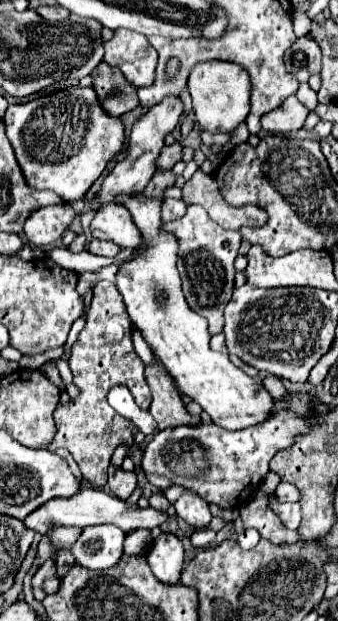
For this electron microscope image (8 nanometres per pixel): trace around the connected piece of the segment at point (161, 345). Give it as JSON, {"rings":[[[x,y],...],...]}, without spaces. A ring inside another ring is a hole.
{"rings":[[[131,195],[121,197],[121,203],[129,209],[143,235],[141,245],[147,245],[147,249],[137,259],[125,263],[117,273],[117,289],[123,295],[131,321],[139,327],[155,357],[167,367],[177,387],[189,399],[197,401],[203,411],[209,413],[215,425],[223,429],[245,429],[265,423],[275,403],[269,391],[263,387],[263,379],[249,377],[229,361],[229,355],[209,349],[211,335],[205,317],[191,311],[185,303],[179,271],[175,267],[179,245],[173,235],[161,231],[161,201],[145,195]],[[159,291],[167,293],[165,305],[157,303]]]}

